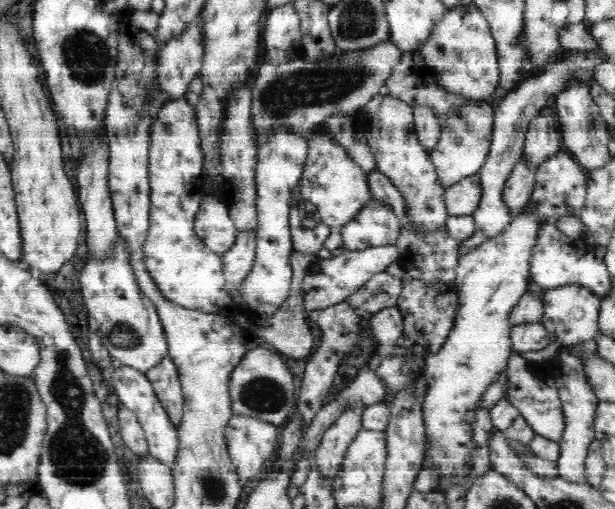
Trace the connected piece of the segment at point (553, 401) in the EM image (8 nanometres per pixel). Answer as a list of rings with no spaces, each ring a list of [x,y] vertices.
[[[513,352],[507,363],[506,376],[508,376],[508,391],[505,398],[518,408],[520,415],[528,425],[542,437],[560,443],[562,432],[565,430],[565,415],[559,400],[558,389],[549,380],[540,379],[530,371],[530,361],[526,361],[518,352]]]

